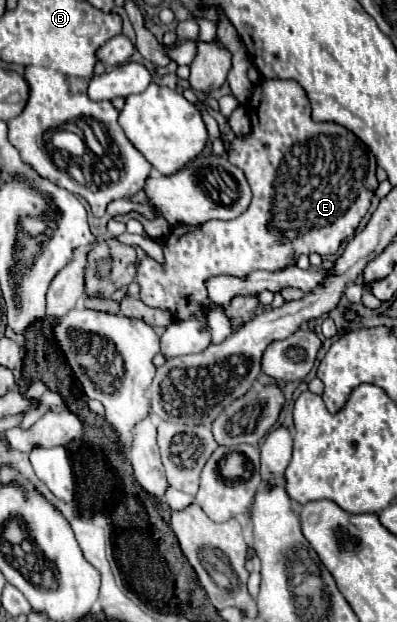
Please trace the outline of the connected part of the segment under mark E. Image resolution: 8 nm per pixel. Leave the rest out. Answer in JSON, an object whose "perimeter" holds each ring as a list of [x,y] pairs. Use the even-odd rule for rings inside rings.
{"perimeter":[[[265,79],[253,89],[253,95],[245,107],[251,119],[251,133],[233,139],[227,149],[227,159],[243,169],[251,185],[253,201],[249,209],[233,221],[215,219],[197,227],[173,227],[169,237],[163,241],[165,263],[145,257],[137,269],[137,283],[141,287],[139,299],[149,307],[167,311],[175,321],[187,321],[193,315],[201,321],[207,321],[211,311],[221,311],[225,317],[229,317],[231,331],[243,327],[249,319],[253,319],[253,303],[261,303],[259,295],[235,295],[227,307],[219,307],[209,299],[205,281],[215,275],[235,275],[239,279],[247,279],[247,275],[257,269],[279,271],[295,265],[299,255],[335,255],[341,243],[355,233],[379,185],[375,179],[377,163],[367,145],[337,123],[315,123],[311,119],[307,93],[297,81]]]}

